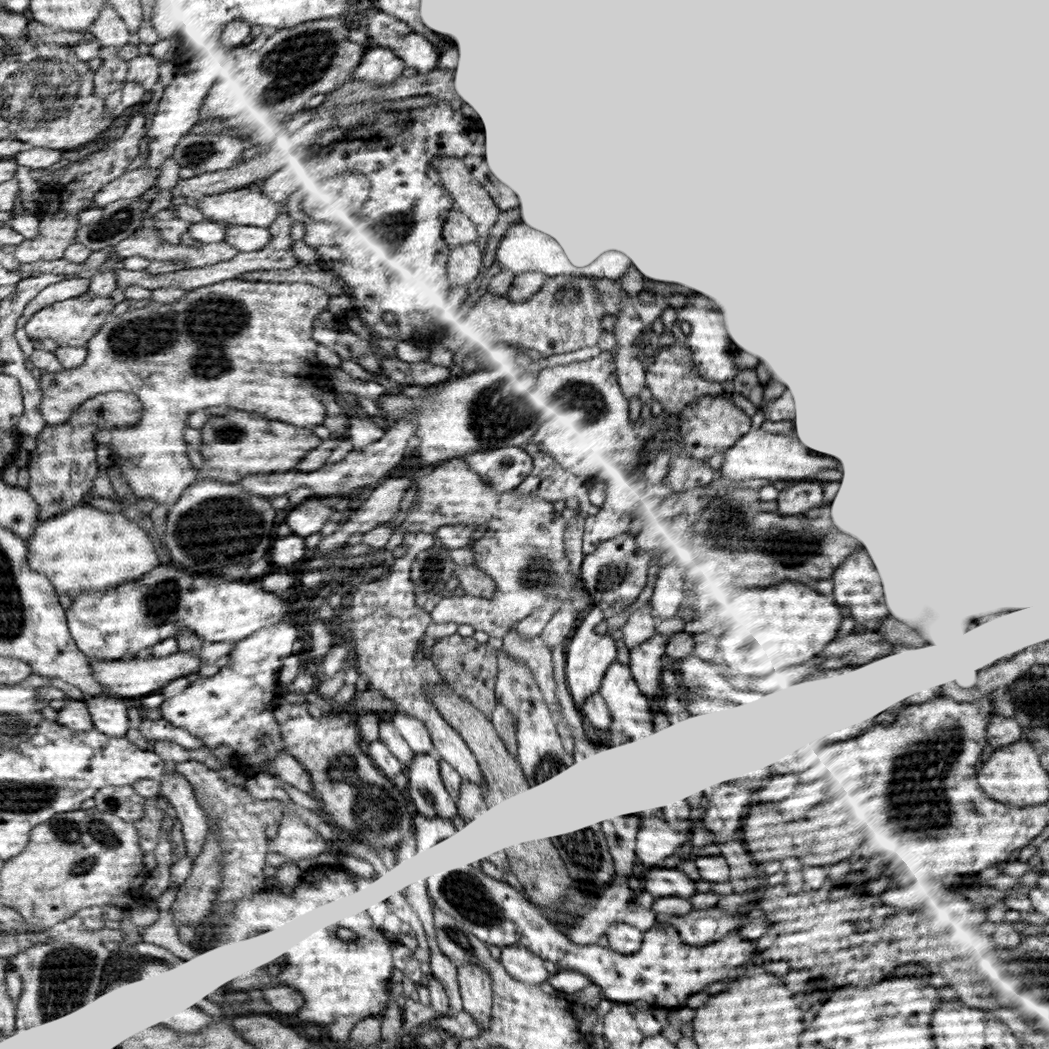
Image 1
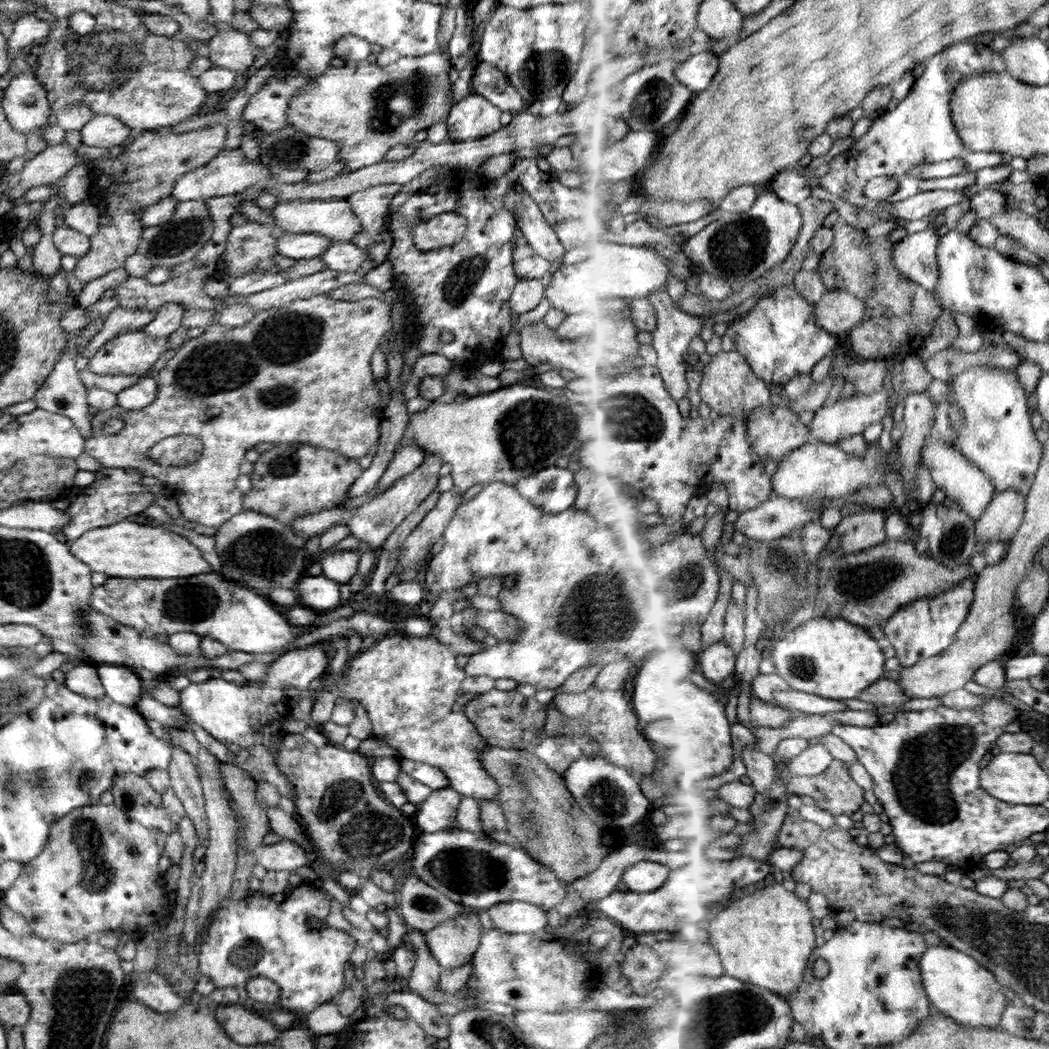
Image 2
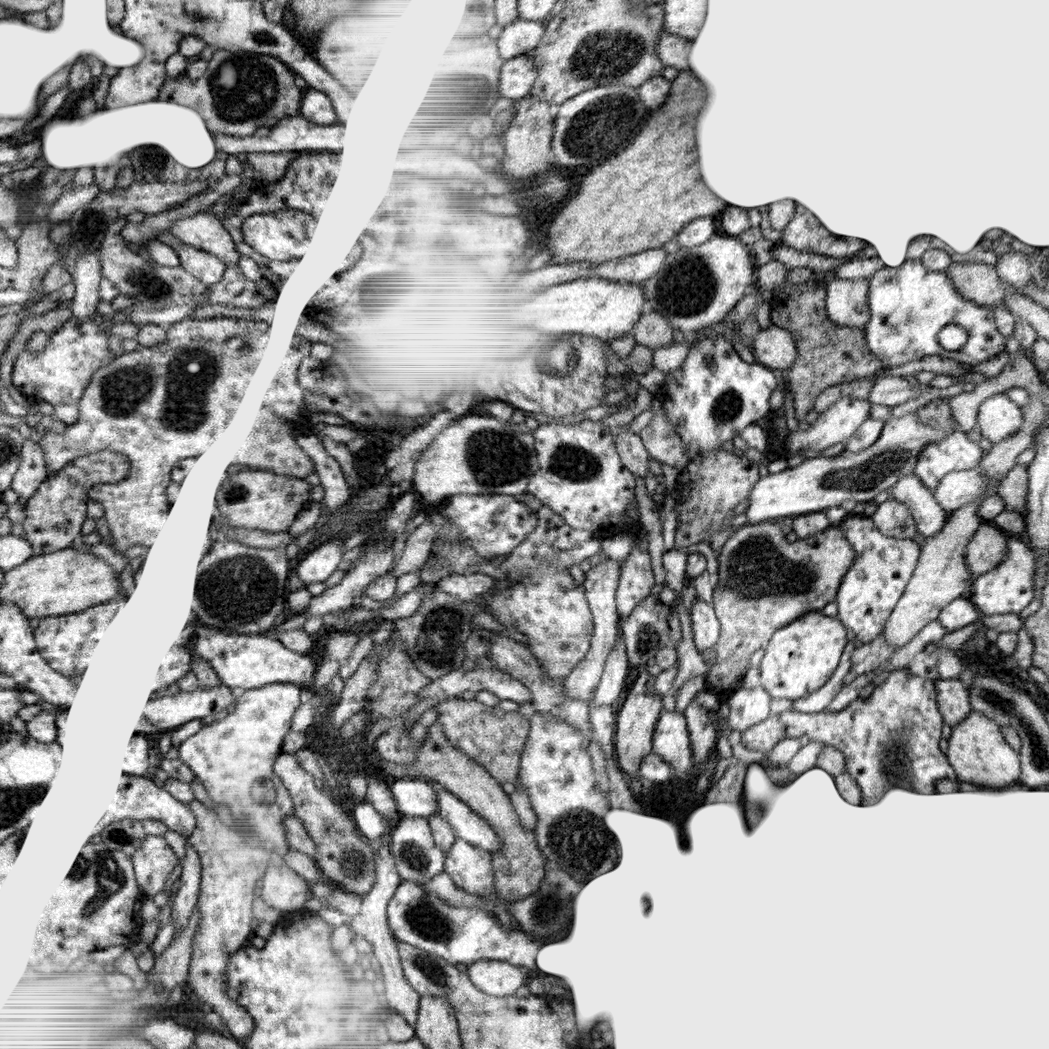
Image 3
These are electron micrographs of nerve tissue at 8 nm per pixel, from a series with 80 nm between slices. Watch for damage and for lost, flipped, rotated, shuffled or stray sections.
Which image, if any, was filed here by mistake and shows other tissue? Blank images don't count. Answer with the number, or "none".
none

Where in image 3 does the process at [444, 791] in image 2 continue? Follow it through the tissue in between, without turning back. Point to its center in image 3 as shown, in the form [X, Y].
[416, 857]

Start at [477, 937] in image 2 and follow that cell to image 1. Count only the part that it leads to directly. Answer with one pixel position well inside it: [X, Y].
[476, 987]

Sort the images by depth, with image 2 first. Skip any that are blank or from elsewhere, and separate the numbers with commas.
2, 1, 3

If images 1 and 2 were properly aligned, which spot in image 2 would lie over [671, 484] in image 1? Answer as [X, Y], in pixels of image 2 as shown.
[735, 502]

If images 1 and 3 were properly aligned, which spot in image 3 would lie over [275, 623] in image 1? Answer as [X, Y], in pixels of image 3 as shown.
[284, 677]

